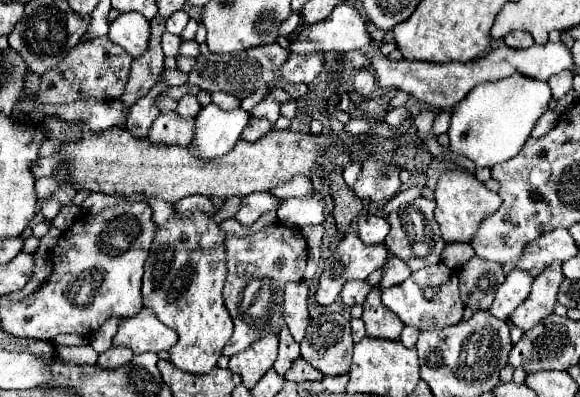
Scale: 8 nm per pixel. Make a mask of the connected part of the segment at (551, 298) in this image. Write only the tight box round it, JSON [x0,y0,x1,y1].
[510,262,562,330]

